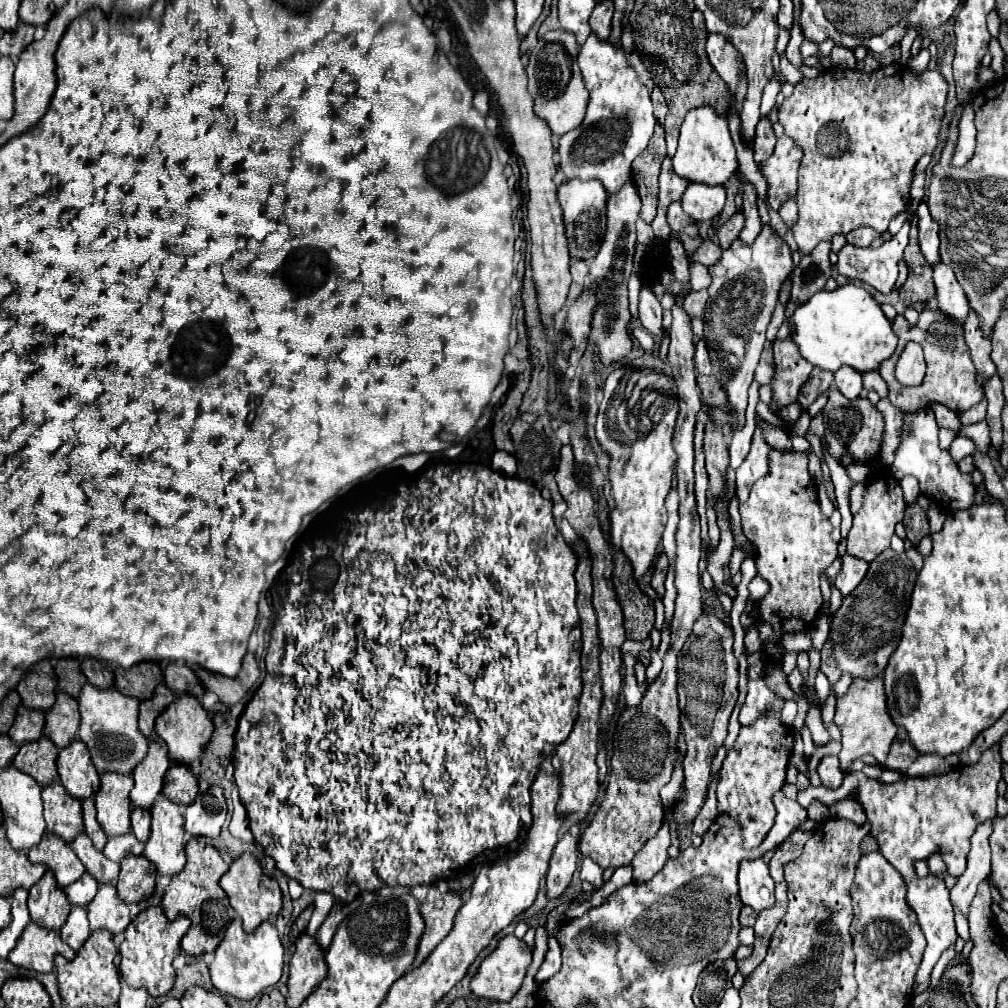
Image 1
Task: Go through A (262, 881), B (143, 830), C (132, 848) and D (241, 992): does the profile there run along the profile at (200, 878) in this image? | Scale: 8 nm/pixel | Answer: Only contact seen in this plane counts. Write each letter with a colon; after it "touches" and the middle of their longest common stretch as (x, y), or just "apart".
A: touches (225, 892)
B: apart
C: apart
D: touches (223, 934)

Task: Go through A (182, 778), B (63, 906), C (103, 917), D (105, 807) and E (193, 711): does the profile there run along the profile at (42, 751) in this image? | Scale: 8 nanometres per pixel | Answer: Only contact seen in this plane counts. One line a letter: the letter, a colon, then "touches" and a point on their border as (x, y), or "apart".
A: apart
B: apart
C: apart
D: apart
E: apart

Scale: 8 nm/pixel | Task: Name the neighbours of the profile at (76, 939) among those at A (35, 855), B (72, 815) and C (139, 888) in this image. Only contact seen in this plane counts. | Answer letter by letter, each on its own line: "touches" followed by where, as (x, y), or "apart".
A: apart
B: apart
C: apart

